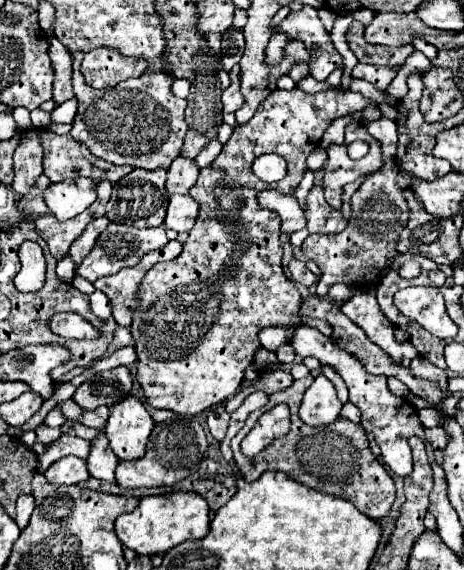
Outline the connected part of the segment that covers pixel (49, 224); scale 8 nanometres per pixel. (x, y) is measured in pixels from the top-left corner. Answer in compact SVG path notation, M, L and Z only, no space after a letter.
M99 182L99 186L97 186L97 200L85 212L81 212L79 216L75 216L71 220L57 220L49 212L45 212L45 214L35 218L37 234L43 236L43 240L47 240L49 250L51 250L51 254L57 260L65 258L65 254L67 254L69 246L73 244L73 240L83 234L85 226L91 220L95 220L99 216L105 216L105 204L109 202L111 188L113 188L111 182Z

